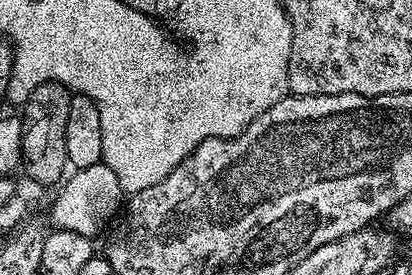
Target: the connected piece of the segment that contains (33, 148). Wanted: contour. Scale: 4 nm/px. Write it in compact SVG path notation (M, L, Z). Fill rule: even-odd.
M44 82L40 86L36 86L36 90L32 90L32 94L21 109L21 171L26 172L27 178L35 180L38 184L56 183L55 185L57 185L67 175L68 150L64 147L64 138L68 127L68 106L71 95L70 89L64 87L63 84Z

